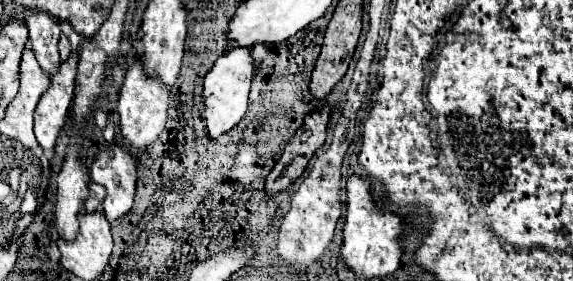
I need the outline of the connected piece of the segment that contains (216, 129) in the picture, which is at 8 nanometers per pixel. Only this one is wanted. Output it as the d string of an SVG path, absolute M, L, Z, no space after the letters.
M235 47L223 57L219 57L213 65L213 69L205 75L205 89L203 89L203 101L205 101L205 123L209 129L209 137L217 139L219 135L233 129L249 107L249 89L253 81L253 57L251 49L247 47Z

